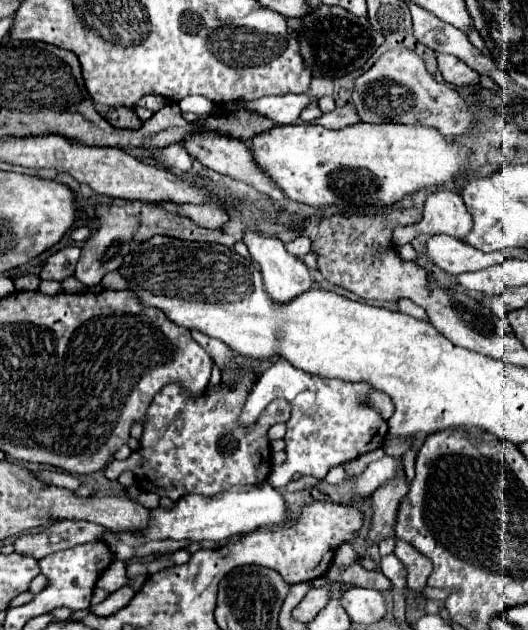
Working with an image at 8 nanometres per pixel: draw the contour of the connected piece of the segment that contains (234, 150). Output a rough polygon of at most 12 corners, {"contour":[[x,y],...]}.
{"contour":[[196,134],[186,150],[206,168],[242,180],[276,202],[286,194],[246,142]]}

